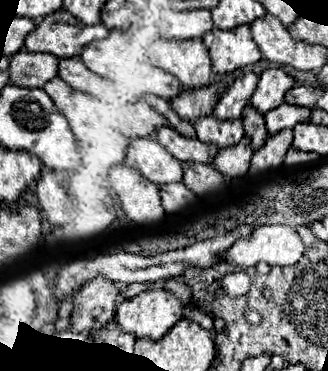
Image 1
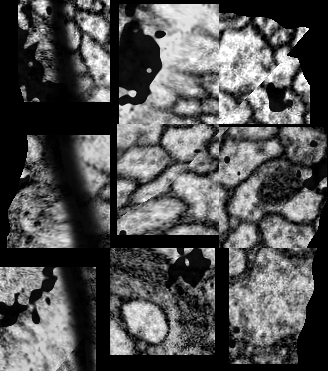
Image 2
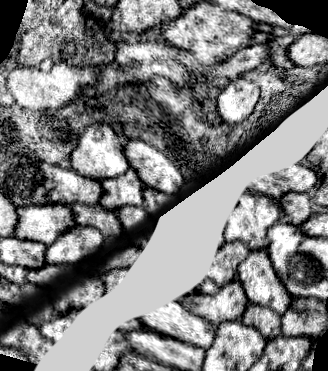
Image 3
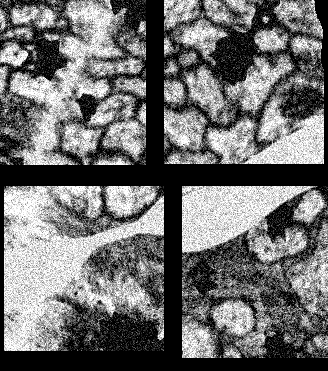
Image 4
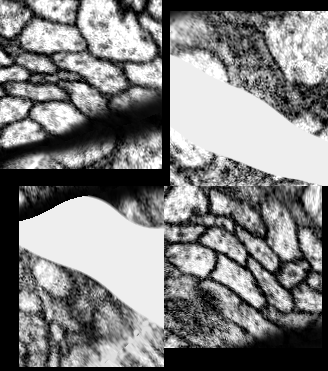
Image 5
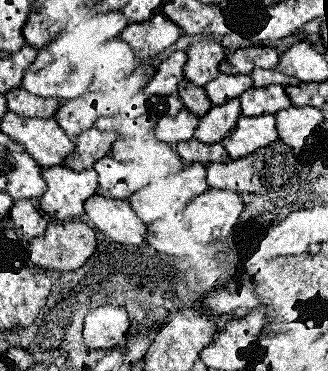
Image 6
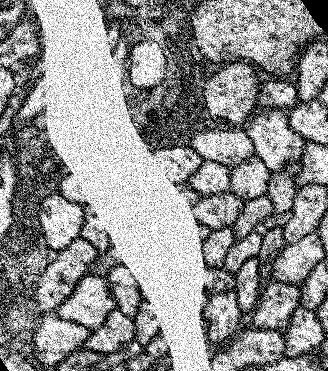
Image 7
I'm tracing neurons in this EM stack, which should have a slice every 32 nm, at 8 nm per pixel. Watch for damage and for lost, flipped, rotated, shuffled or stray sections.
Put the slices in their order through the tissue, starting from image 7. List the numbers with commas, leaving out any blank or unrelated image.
7, 5, 1, 3, 6, 4, 2

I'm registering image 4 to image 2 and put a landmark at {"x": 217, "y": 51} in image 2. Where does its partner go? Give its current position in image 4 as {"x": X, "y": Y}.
{"x": 178, "y": 4}

